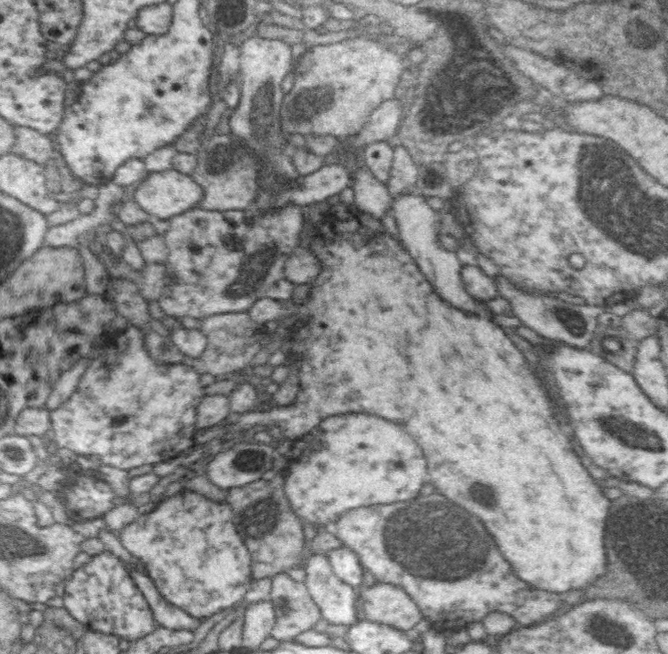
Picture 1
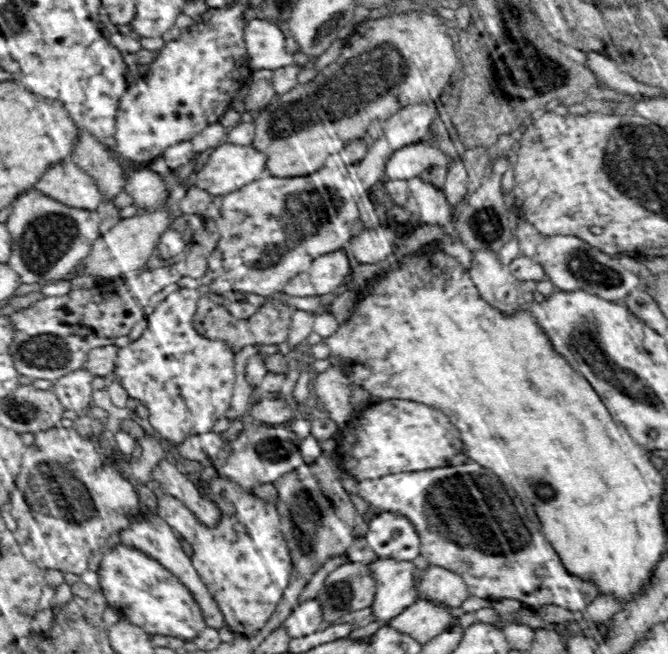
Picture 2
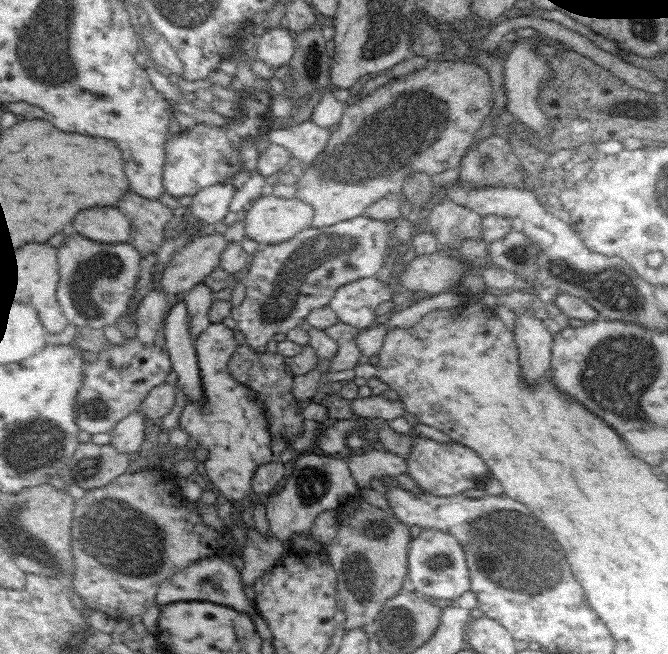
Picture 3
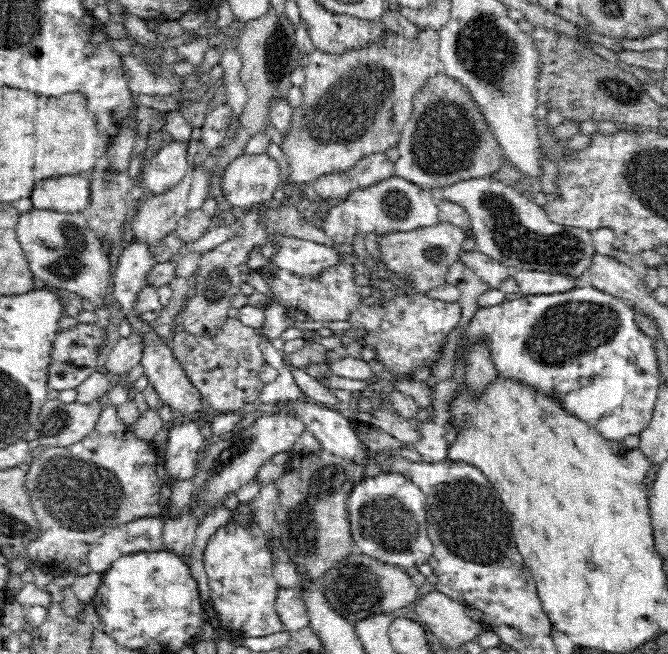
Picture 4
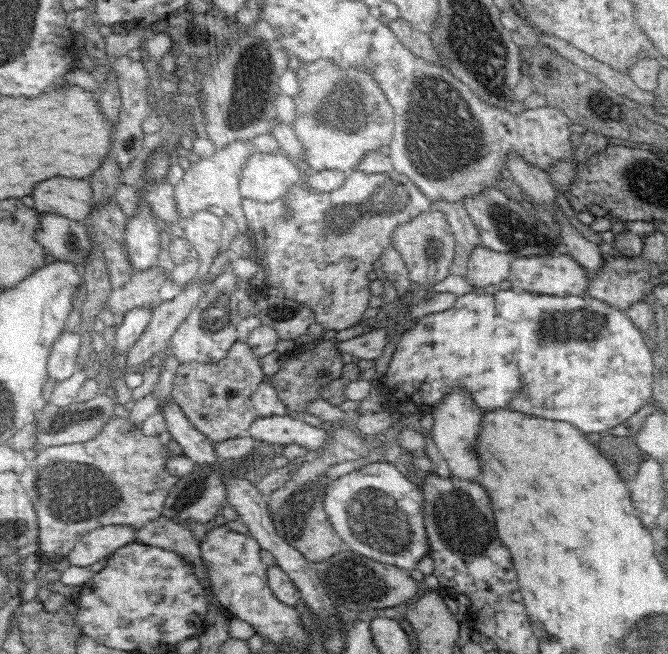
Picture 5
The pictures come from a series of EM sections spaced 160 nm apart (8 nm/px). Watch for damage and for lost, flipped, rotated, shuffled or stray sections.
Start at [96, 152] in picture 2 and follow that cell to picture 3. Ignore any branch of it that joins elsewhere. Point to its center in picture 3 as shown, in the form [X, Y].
[148, 218]

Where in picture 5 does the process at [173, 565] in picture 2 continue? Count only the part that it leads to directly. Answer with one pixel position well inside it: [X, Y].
[96, 545]

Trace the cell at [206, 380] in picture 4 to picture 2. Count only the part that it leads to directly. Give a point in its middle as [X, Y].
[269, 327]

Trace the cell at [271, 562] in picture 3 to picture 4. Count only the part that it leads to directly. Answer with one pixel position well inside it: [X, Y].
[180, 536]

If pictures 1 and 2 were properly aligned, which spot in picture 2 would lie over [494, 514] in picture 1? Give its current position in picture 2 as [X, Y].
[547, 491]

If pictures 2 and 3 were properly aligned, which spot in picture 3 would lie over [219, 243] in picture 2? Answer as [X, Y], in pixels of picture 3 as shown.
[251, 288]

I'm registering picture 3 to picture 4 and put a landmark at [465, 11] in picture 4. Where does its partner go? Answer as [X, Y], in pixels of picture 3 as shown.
[511, 42]

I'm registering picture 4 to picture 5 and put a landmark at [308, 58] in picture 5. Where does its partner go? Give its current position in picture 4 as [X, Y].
[325, 61]

